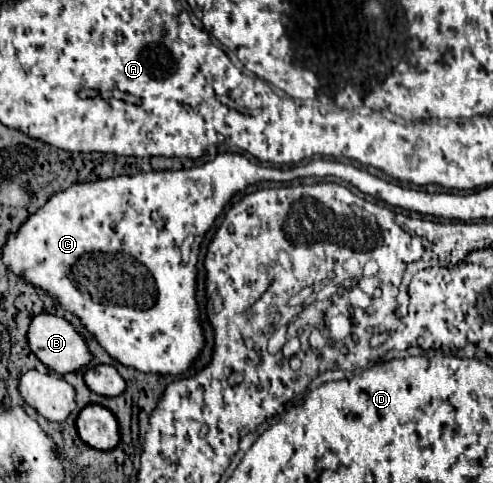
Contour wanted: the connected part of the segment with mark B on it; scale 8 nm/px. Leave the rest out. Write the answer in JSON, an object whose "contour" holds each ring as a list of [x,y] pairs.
{"contour":[[[37,314],[37,316],[33,316],[33,320],[29,324],[29,330],[27,330],[27,342],[29,342],[29,350],[47,368],[55,370],[61,376],[67,374],[67,372],[81,370],[91,360],[91,354],[87,350],[87,344],[83,340],[83,336],[79,336],[65,318],[59,318],[59,316],[53,316],[53,314]]]}

